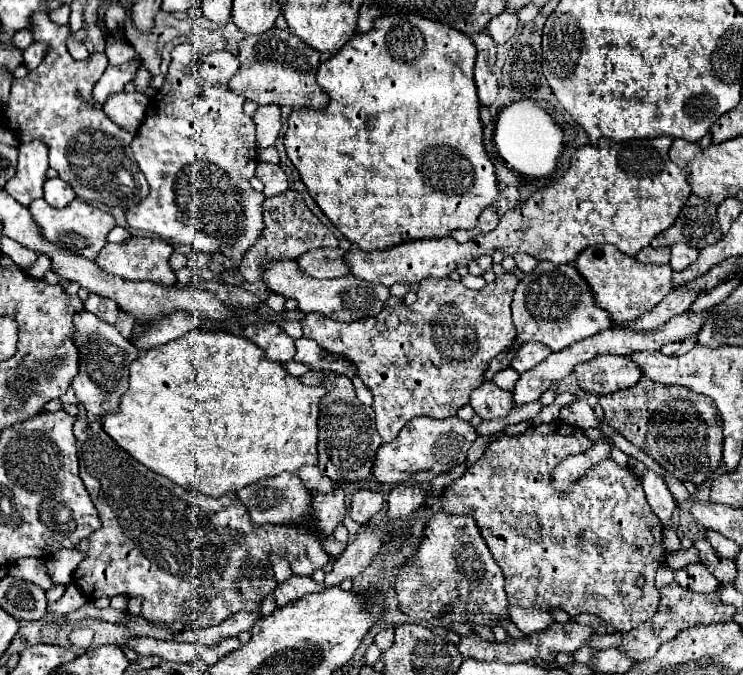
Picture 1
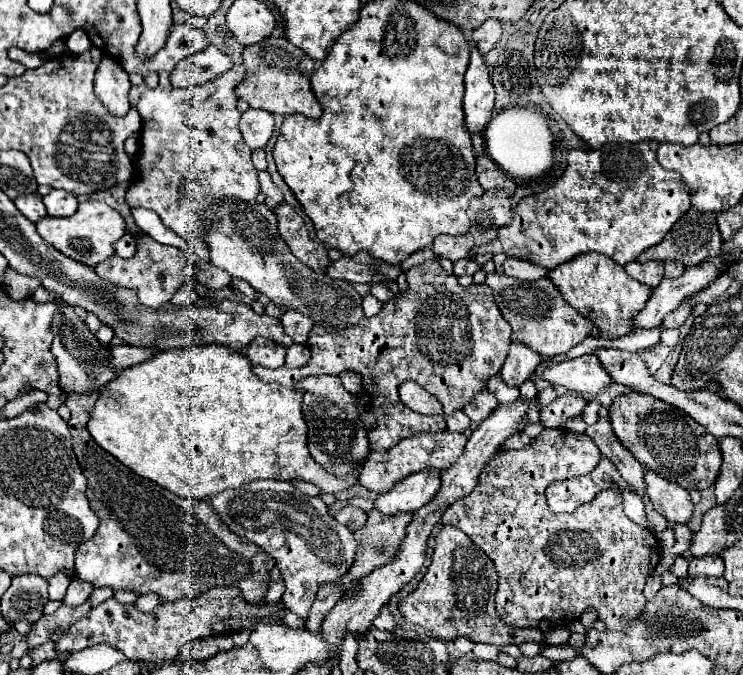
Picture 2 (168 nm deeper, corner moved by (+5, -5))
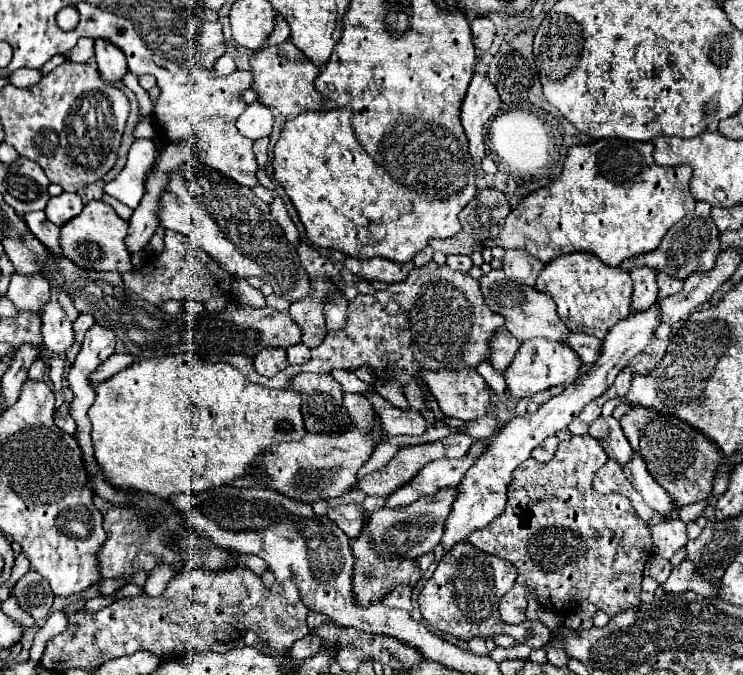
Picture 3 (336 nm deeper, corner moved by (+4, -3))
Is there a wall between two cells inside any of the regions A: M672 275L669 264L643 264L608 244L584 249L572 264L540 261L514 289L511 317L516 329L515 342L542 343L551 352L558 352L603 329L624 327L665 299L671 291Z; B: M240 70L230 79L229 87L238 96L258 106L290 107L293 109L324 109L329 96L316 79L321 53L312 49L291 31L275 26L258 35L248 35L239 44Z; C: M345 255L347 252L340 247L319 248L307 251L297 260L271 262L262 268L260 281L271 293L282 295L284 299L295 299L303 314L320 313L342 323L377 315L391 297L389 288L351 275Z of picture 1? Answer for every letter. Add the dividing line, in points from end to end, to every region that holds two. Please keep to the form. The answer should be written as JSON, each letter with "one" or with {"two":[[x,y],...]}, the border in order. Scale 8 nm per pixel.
{"A":{"two":[[570,264],[588,284],[594,301],[607,312],[612,325]]},"B":"one","C":{"two":[[297,260],[297,265],[302,270],[318,278],[334,278],[350,274]]}}

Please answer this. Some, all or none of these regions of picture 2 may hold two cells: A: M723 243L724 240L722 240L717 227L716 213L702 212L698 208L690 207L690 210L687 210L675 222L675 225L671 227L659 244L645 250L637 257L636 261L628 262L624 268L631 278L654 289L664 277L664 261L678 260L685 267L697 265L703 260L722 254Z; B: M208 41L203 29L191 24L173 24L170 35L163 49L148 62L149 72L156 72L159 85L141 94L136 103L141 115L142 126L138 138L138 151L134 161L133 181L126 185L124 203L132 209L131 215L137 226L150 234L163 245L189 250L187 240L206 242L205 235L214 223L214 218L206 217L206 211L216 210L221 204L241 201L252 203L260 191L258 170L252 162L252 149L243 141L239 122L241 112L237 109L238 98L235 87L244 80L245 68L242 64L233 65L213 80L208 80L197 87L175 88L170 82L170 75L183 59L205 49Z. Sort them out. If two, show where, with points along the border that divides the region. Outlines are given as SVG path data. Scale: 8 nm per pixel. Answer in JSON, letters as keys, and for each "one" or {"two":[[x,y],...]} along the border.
{"A":{"two":[[636,261],[643,262],[650,259],[660,259],[663,261]]},"B":{"two":[[132,210],[136,207],[141,207],[153,211],[164,225],[186,241]]}}

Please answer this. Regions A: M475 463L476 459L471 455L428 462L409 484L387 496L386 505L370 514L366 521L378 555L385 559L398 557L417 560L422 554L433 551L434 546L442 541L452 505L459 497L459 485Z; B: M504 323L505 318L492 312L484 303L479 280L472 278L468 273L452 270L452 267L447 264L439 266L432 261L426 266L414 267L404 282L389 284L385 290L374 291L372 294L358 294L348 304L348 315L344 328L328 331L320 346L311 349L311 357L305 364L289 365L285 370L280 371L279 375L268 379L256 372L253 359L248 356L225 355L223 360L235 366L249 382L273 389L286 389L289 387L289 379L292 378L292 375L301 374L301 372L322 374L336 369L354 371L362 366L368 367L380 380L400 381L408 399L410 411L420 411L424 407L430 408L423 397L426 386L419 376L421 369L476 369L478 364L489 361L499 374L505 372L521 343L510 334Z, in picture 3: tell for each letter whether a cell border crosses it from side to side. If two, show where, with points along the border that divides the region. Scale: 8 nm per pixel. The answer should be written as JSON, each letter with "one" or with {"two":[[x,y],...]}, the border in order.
{"A":{"two":[[458,487],[444,486],[434,493],[423,495],[407,505],[397,507],[385,505]]},"B":{"two":[[503,325],[487,340],[489,360]]}}

